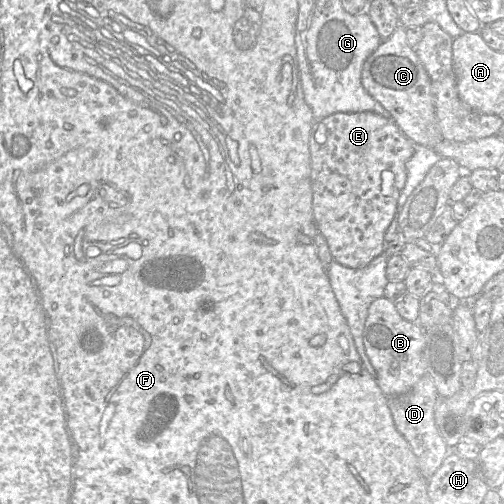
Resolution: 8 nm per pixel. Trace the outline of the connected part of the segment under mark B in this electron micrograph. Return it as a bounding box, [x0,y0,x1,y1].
[363,297,426,397]

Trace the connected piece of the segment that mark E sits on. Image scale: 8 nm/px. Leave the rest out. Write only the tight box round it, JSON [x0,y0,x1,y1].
[309,112,414,269]

